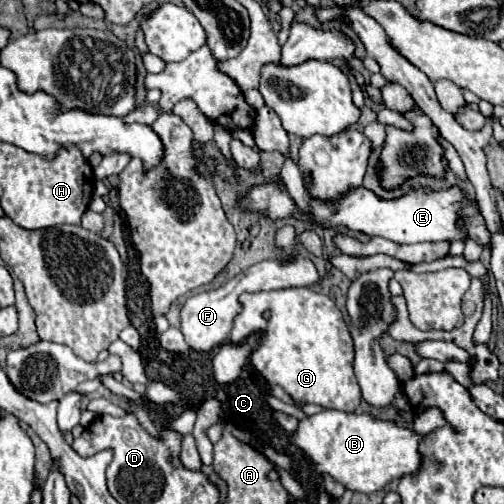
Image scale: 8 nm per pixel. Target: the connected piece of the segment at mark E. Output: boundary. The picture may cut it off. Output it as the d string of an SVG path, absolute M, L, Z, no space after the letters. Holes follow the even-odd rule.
M359 187L339 199L337 203L323 203L321 199L311 199L309 205L317 215L319 225L339 227L345 225L351 231L363 231L371 237L385 237L395 243L419 243L419 241L467 241L469 237L477 239L481 245L489 245L489 231L485 221L475 205L457 189L451 187L449 191L431 193L427 189L417 189L401 199L383 201L375 197L371 191ZM457 219L463 219L463 229L457 229Z

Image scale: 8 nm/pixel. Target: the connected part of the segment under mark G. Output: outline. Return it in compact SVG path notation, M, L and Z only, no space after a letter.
M293 287L281 291L261 291L261 293L243 293L239 297L243 311L235 319L231 341L241 343L251 333L263 331L259 347L251 353L253 367L267 379L269 385L283 387L295 401L315 403L323 409L337 409L353 413L361 403L361 389L353 375L353 339L341 317L337 305L323 293L313 287Z

